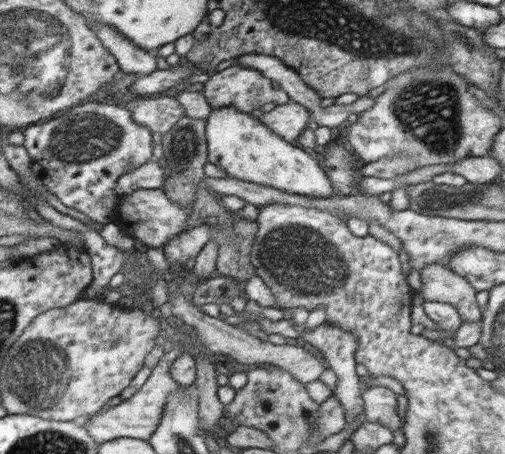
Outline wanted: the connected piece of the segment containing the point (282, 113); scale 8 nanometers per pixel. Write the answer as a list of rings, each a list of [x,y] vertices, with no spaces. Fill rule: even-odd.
[[[288,101],[262,113],[259,119],[263,125],[281,136],[282,140],[294,143],[308,124],[308,110],[301,104]]]

